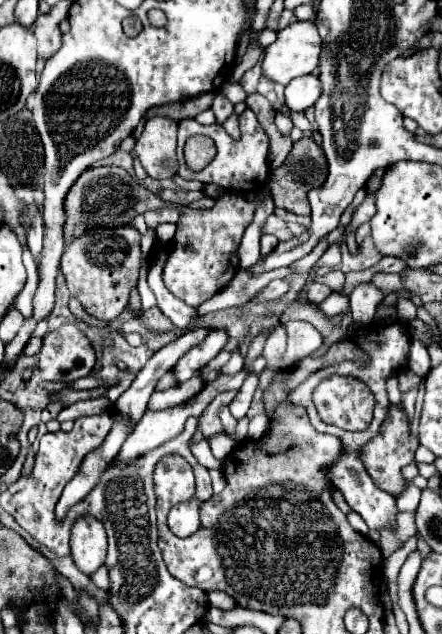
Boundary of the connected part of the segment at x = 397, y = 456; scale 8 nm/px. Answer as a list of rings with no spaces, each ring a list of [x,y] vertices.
[[[389,405],[389,417],[383,421],[381,425],[381,433],[377,437],[373,437],[365,447],[361,447],[359,455],[361,461],[367,469],[367,473],[371,475],[373,483],[377,487],[381,487],[383,491],[387,491],[393,497],[399,497],[405,491],[405,477],[401,475],[401,469],[405,465],[415,463],[415,449],[419,447],[419,439],[411,435],[409,429],[409,417],[403,409],[403,405]]]

